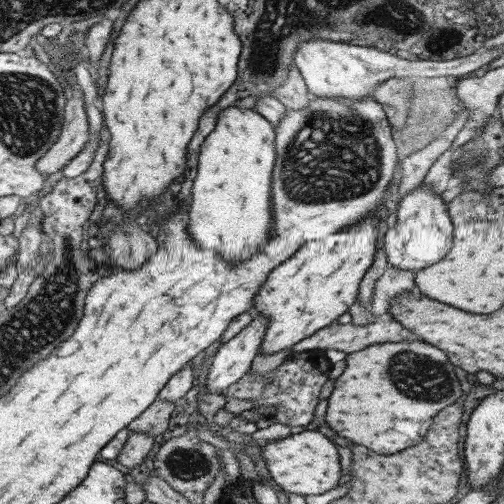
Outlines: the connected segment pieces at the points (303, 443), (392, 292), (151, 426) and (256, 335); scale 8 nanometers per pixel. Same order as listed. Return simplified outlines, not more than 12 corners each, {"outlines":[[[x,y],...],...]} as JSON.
{"outlines":[[[293,433],[259,451],[277,488],[323,494],[341,478],[335,444]],[[388,264],[375,281],[372,318],[389,316],[397,294],[416,290],[411,270]],[[155,399],[126,427],[151,437],[166,430],[173,401]],[[255,314],[221,344],[206,380],[219,395],[250,370],[266,328]]]}

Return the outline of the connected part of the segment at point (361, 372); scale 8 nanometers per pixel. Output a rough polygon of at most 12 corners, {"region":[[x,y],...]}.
{"region":[[421,340],[347,353],[325,422],[377,454],[415,446],[460,374]]}

